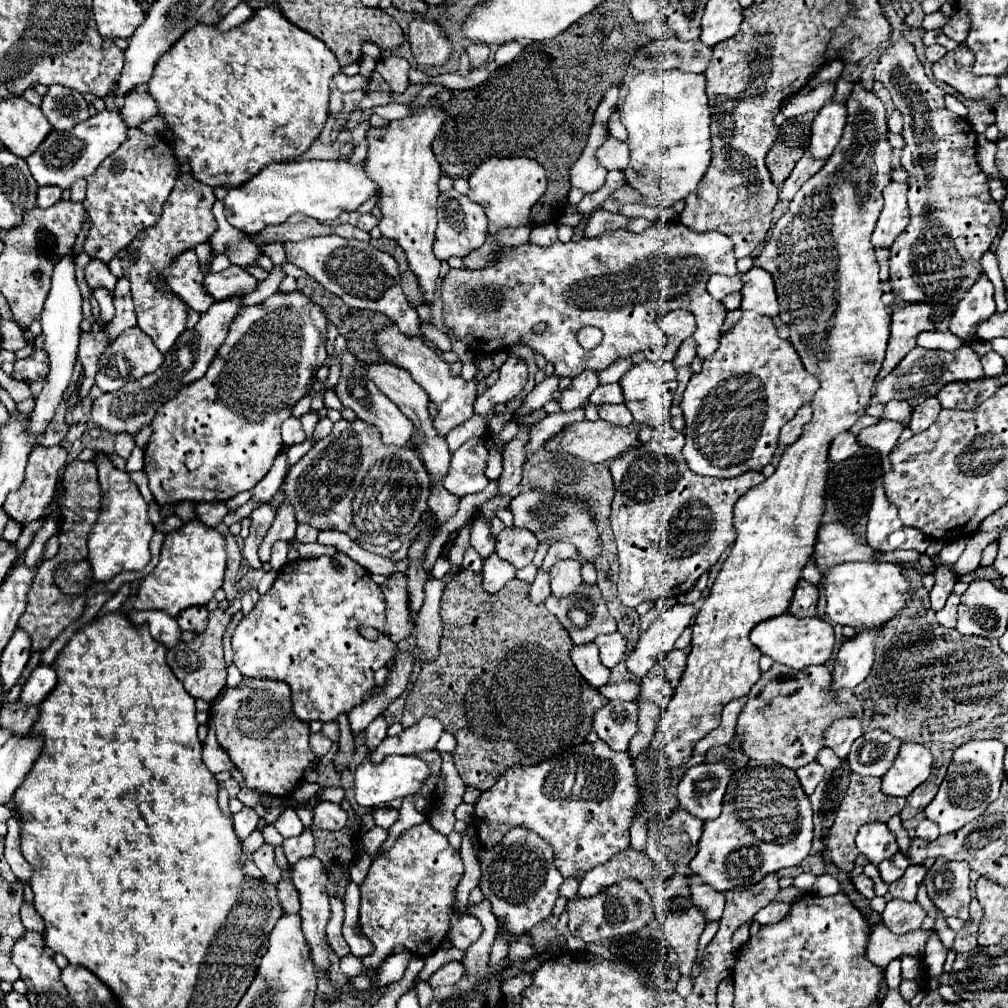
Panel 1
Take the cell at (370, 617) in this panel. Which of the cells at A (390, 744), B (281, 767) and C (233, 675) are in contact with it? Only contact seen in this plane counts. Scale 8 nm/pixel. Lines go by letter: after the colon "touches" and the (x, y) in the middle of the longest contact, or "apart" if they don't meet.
A: apart
B: touches (290, 693)
C: touches (238, 668)

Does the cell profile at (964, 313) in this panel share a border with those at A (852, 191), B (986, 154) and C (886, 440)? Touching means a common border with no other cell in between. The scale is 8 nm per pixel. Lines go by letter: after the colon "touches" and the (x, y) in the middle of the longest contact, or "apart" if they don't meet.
A: apart
B: apart
C: apart

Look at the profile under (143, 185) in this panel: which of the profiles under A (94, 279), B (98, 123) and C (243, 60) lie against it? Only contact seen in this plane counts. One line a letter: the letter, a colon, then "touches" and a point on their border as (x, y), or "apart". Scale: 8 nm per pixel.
A: touches (99, 261)
B: touches (111, 154)
C: touches (175, 154)

